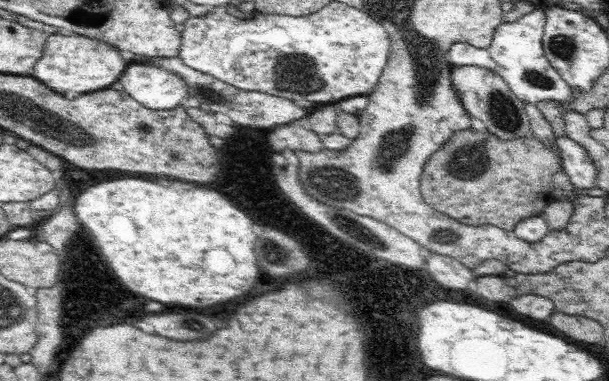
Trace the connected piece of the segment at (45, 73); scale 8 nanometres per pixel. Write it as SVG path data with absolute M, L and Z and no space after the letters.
M59 33L46 38L45 45L42 46L42 55L33 66L30 75L53 91L75 91L84 94L109 88L112 83L118 81L129 62L130 60L119 54L119 49L111 44L85 35Z

